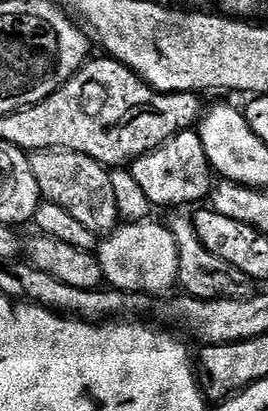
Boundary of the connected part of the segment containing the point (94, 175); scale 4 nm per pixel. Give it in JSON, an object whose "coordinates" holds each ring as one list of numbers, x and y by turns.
{"coordinates":[[40,150,29,155,32,176,40,184,43,199,52,204,60,204,74,219,80,220,84,228,94,234,105,236,118,229,120,219,116,208,116,192,112,192,110,170,96,160,71,150]]}

